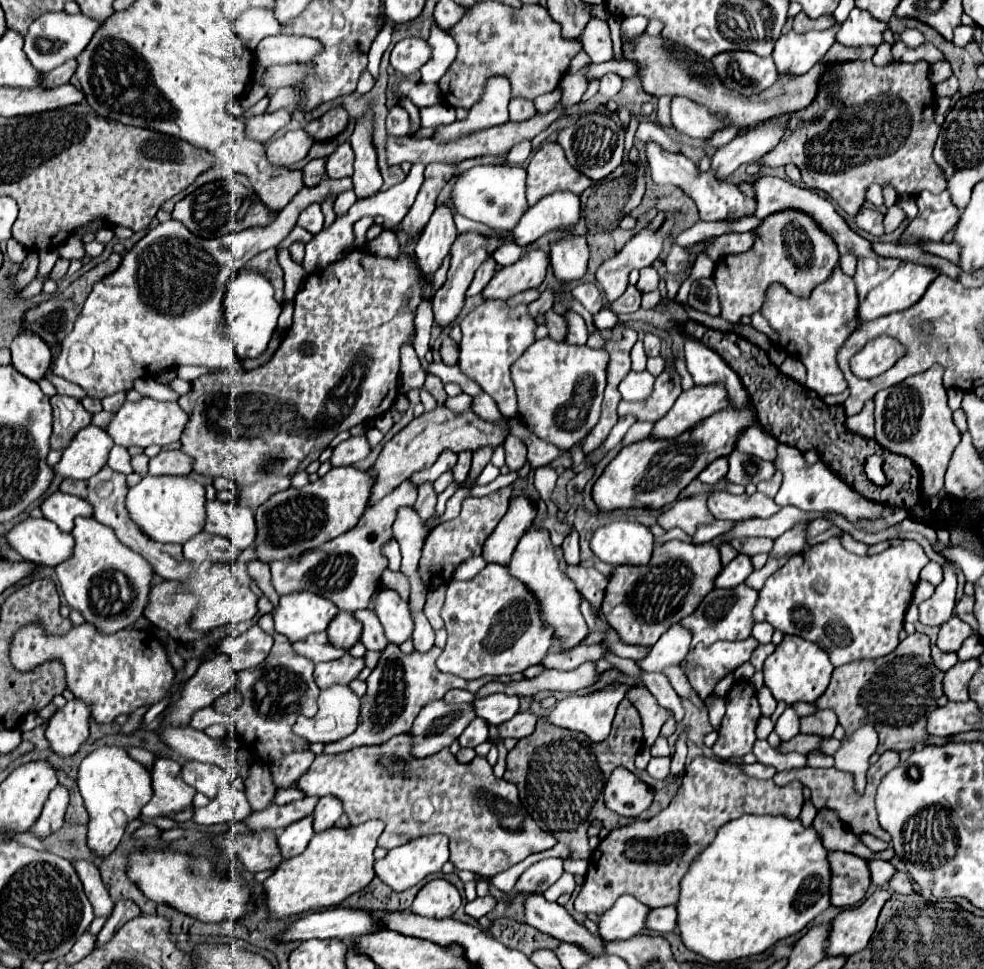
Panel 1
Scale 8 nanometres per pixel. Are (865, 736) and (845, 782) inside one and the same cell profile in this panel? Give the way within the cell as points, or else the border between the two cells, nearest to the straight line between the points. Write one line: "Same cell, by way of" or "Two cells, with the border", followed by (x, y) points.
Two cells, with the border (834, 767), (837, 767), (842, 771), (850, 772), (855, 777), (855, 788), (857, 788), (859, 792), (864, 792), (866, 786), (866, 775), (870, 766)

